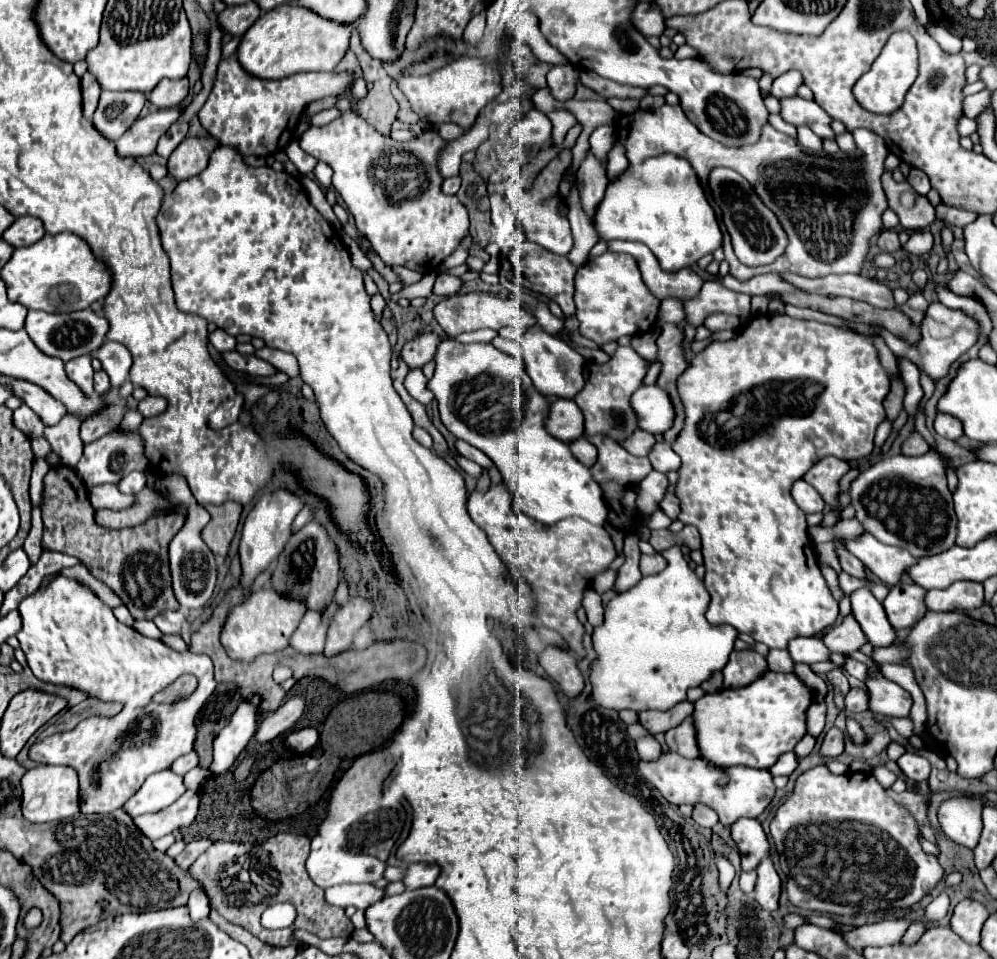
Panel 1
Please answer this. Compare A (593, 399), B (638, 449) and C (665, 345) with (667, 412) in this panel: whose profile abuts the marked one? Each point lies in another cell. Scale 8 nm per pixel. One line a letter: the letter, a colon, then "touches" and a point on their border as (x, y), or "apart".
A: touches (632, 407)
B: touches (646, 431)
C: touches (672, 405)

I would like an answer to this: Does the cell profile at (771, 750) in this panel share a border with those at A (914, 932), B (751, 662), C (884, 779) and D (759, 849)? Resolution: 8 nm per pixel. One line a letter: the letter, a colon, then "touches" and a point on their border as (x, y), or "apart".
A: apart
B: touches (746, 685)
C: apart
D: apart

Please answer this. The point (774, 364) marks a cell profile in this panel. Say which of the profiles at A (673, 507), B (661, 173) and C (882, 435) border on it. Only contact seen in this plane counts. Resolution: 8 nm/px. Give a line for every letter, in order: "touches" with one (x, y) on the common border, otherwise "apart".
A: touches (680, 504)
B: apart
C: touches (875, 433)

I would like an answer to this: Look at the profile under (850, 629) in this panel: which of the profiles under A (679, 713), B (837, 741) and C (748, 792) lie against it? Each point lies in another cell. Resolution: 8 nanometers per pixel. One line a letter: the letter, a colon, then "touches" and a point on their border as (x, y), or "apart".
A: apart
B: apart
C: apart

